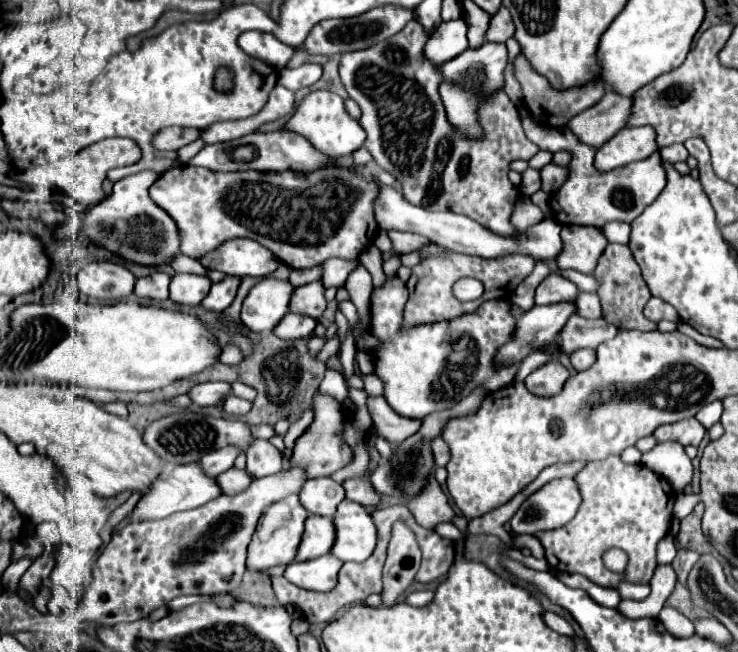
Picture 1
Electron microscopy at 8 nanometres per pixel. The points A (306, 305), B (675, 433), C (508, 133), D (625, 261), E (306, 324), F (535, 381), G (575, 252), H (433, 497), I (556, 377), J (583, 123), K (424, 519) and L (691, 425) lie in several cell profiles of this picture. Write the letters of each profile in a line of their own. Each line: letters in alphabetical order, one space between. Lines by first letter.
A
B L
C
D
E
F I
G
H K
J

